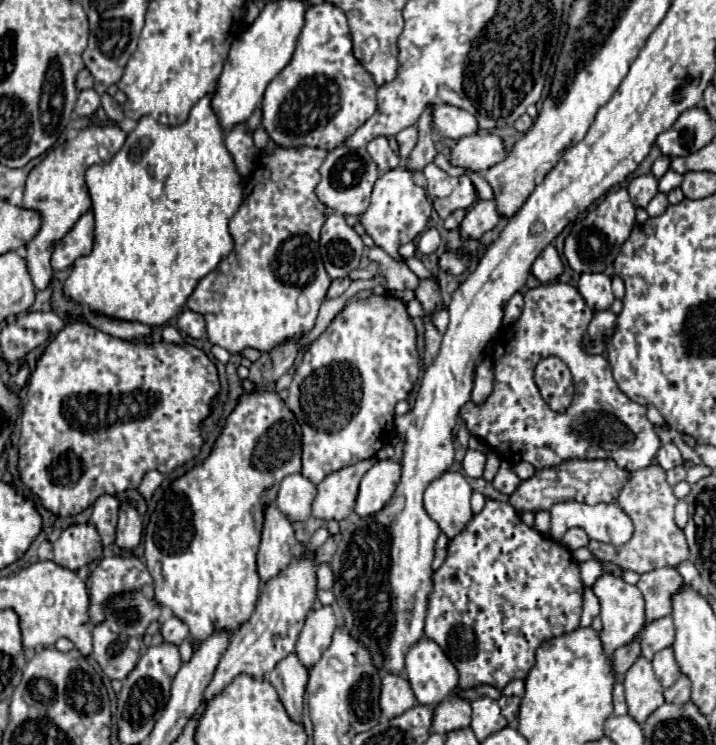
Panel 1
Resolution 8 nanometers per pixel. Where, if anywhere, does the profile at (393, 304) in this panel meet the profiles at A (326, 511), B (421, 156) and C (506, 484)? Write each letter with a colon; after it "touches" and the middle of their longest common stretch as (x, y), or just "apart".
A: touches (344, 467)
B: apart
C: apart

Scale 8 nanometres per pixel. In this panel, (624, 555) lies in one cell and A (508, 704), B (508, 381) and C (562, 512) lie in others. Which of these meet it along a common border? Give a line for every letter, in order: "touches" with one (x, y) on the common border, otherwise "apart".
A: apart
B: touches (640, 469)
C: touches (631, 534)

